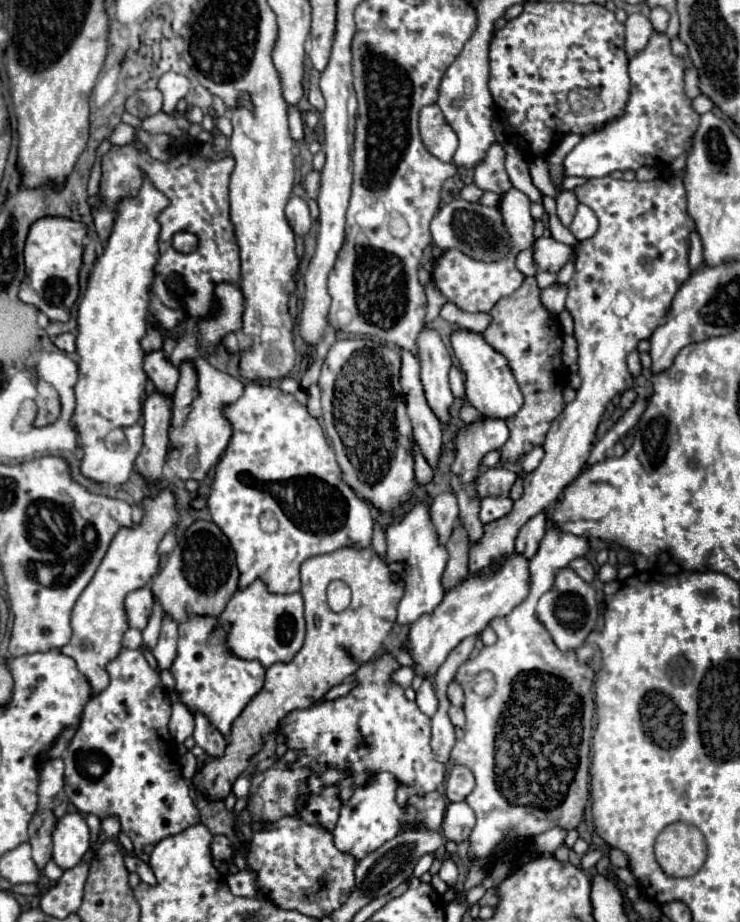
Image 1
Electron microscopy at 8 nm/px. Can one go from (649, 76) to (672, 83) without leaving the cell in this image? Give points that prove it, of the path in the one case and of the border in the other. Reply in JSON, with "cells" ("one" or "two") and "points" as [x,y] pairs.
{"cells":"one","points":[[653,75],[665,89]]}

